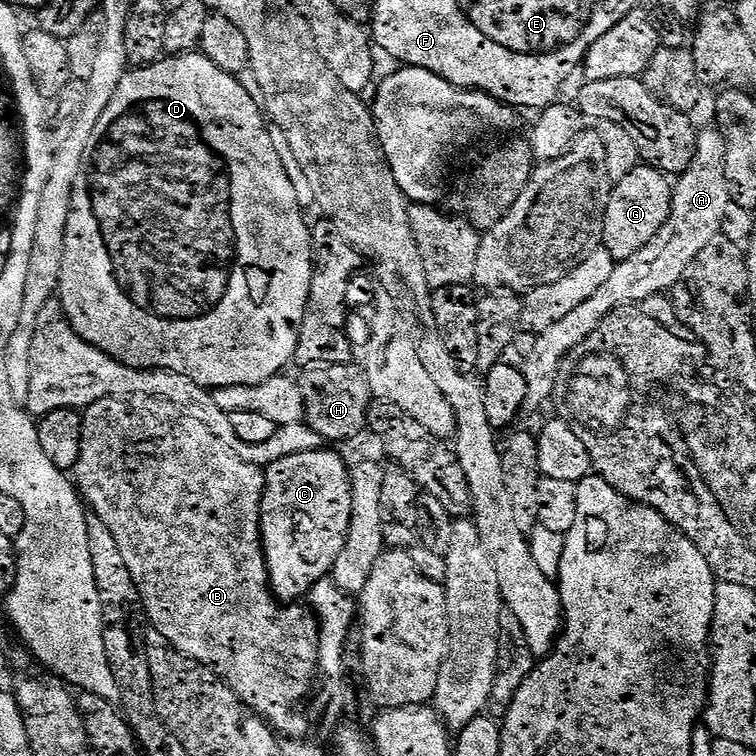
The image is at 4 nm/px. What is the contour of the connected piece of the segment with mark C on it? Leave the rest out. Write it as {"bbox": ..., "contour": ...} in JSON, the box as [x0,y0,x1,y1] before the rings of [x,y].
{"bbox":[260,451,351,596],"contour":[[[310,451],[281,455],[267,465],[264,474],[264,494],[260,497],[260,539],[271,587],[284,596],[304,596],[325,579],[324,575],[329,575],[335,560],[342,553],[351,524],[349,465],[344,465],[343,458],[336,452]]]}

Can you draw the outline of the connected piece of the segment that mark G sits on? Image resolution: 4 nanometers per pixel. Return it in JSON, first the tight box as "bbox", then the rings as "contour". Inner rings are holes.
{"bbox":[602,167,674,262],"contour":[[[640,167],[626,173],[621,180],[619,177],[618,183],[613,187],[612,197],[604,215],[602,244],[616,262],[638,254],[642,246],[649,244],[658,234],[658,230],[662,230],[672,209],[674,188],[669,177],[656,168]]]}

